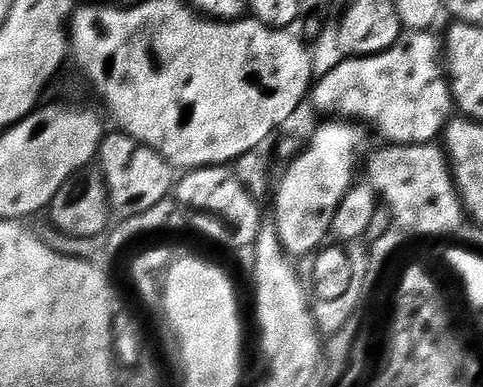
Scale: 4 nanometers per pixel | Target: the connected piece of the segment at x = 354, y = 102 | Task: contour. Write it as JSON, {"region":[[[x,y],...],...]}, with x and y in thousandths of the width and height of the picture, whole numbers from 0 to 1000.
{"region":[[[847,78],[797,134],[774,145],[708,152],[644,230],[644,269],[673,305],[720,305],[789,341],[805,372],[894,372],[919,344],[923,320],[942,300],[938,233],[930,222],[925,168],[917,152],[917,103],[896,78]]]}

